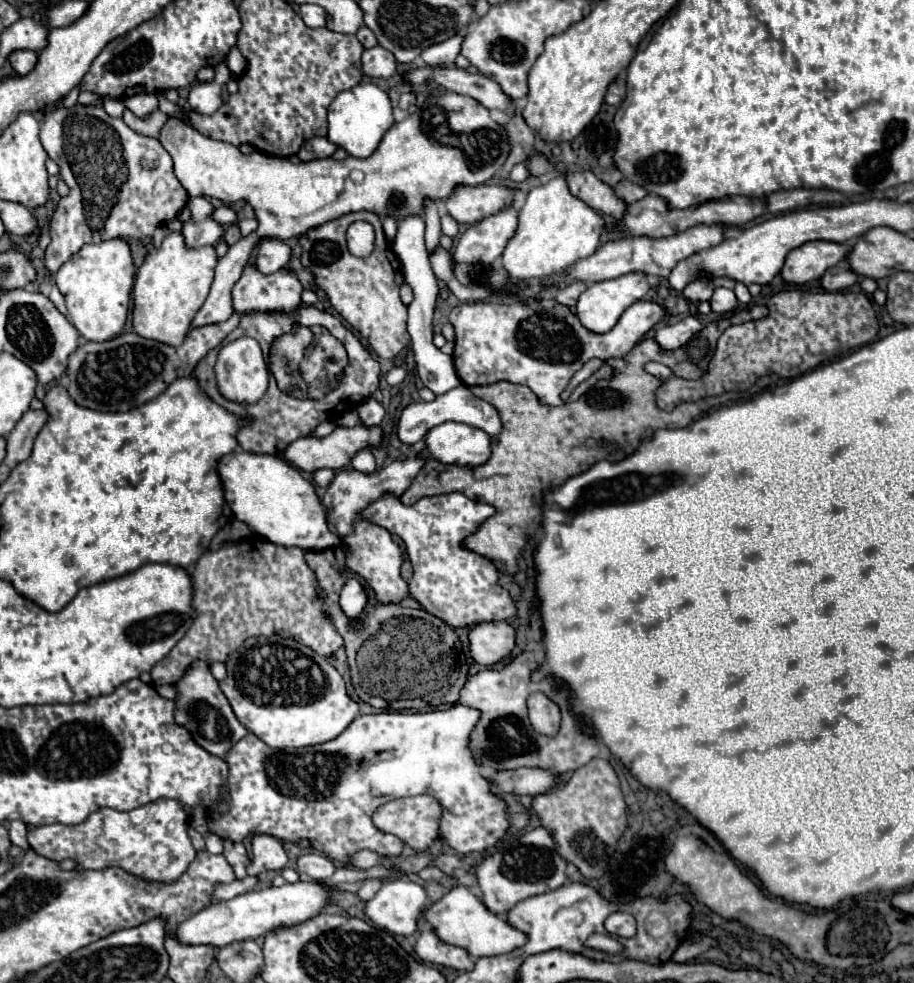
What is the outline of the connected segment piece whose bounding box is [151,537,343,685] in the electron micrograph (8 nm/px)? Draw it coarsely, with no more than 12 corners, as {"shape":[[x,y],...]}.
{"shape":[[299,547],[207,551],[195,619],[151,669],[171,685],[247,637],[343,647]]}

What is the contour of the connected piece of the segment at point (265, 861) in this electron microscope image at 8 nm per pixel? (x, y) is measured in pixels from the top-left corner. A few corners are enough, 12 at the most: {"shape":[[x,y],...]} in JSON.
{"shape":[[255,835],[251,877],[281,871],[287,853],[277,837]]}

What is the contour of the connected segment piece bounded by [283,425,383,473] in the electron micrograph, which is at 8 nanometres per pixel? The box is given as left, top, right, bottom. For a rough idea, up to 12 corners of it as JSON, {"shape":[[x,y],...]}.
{"shape":[[335,427],[299,437],[283,455],[305,473],[339,471],[363,445],[379,445],[379,427]]}

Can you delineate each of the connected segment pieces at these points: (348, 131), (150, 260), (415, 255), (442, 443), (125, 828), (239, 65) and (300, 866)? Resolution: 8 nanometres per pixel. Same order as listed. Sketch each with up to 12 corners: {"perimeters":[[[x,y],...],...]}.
{"perimeters":[[[359,83],[335,97],[329,141],[369,157],[395,123],[389,95]],[[181,231],[149,249],[133,331],[181,345],[207,299],[215,247]],[[421,215],[397,223],[393,251],[415,299],[409,335],[417,373],[443,395],[461,385],[453,357],[433,345],[437,279]],[[453,421],[425,435],[431,457],[447,465],[481,465],[491,439]],[[179,801],[29,829],[75,869],[173,883],[195,859]],[[237,47],[229,51],[225,63],[231,73],[245,71],[245,57]],[[319,853],[297,859],[297,871],[315,881],[335,873],[335,863]]]}

